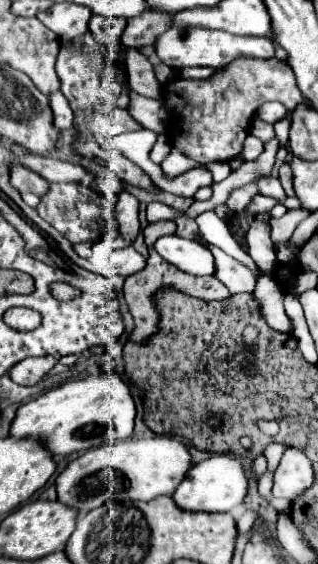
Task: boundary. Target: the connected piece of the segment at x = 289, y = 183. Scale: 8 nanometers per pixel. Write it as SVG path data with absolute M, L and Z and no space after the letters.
M283 163L281 169L279 169L279 181L281 181L281 185L283 185L283 189L285 189L285 193L289 197L295 195L295 191L293 191L293 175L291 175L291 167L287 163Z

